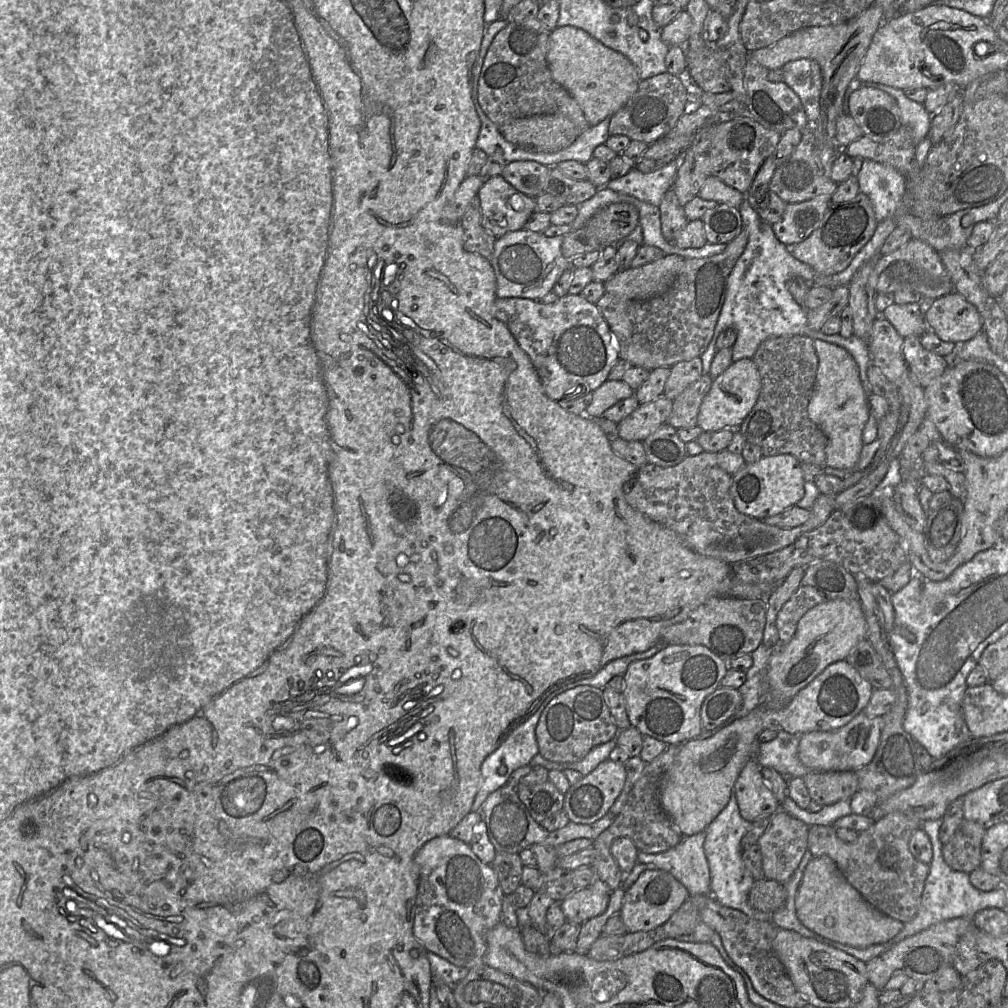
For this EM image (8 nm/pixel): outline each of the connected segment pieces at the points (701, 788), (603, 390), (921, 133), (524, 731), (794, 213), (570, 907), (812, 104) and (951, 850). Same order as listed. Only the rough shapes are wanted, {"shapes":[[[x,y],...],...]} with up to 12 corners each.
{"shapes":[[[846,660],[777,710],[680,746],[659,801],[683,837],[725,808],[758,735],[833,731],[874,688]],[[606,380],[585,411],[599,419],[615,403],[634,395],[622,380]],[[868,84],[895,100],[901,123],[909,128],[923,167],[933,146],[928,138],[932,115],[899,88]],[[543,709],[513,730],[484,760],[471,812],[516,769],[539,754],[535,731]],[[827,195],[788,203],[771,225],[787,247],[818,227]],[[590,887],[559,903],[566,922],[581,925],[602,914],[610,893]],[[815,60],[785,64],[783,82],[818,122],[822,72]],[[963,819],[942,847],[945,863],[980,868],[986,825]]]}

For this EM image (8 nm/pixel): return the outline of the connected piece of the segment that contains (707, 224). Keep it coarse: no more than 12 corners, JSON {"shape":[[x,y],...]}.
{"shape":[[718,204],[701,221],[707,242],[728,244],[744,228],[739,208]]}

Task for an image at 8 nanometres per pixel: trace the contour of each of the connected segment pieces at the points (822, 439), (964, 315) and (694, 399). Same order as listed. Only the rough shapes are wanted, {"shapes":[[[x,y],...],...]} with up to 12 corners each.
{"shapes":[[[772,337],[752,359],[760,394],[737,429],[763,456],[826,467],[808,415],[814,340]],[[955,290],[934,299],[923,318],[946,342],[982,329],[977,308]],[[703,374],[673,401],[667,424],[696,426],[713,380]]]}

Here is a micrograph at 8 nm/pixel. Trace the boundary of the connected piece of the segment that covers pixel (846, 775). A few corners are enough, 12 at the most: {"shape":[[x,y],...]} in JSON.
{"shape":[[854,771],[809,772],[802,779],[823,806],[860,790]]}

